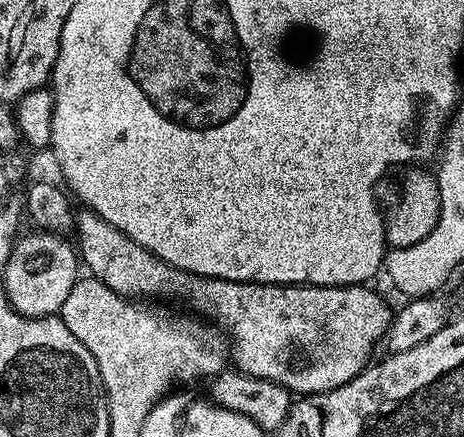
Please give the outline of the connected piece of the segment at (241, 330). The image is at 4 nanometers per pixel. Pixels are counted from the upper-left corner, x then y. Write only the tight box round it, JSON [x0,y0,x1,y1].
[73,210,393,394]

